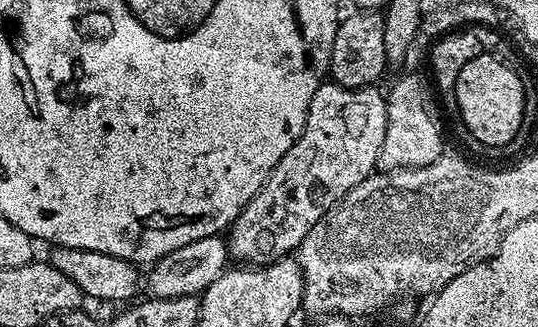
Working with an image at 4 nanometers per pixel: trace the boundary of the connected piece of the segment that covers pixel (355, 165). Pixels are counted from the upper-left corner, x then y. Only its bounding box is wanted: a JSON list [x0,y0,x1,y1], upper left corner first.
[227,83,387,267]

